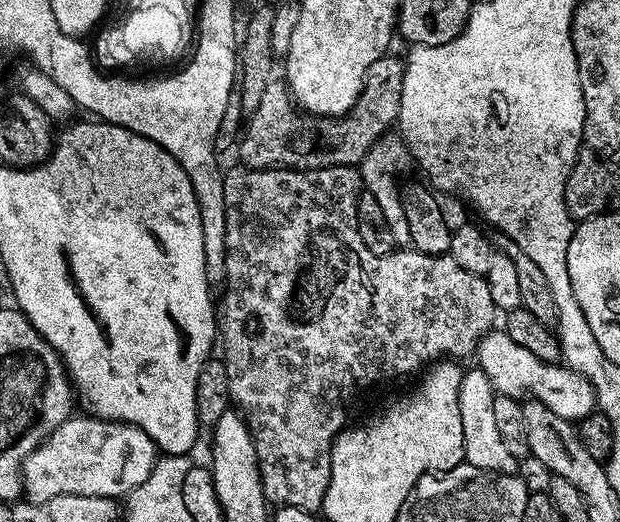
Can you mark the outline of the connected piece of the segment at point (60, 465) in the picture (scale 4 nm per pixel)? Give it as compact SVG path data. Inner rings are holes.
M86 413L80 416L64 421L23 463L22 494L33 502L45 505L61 493L85 493L118 500L130 495L154 469L157 448L140 427Z

